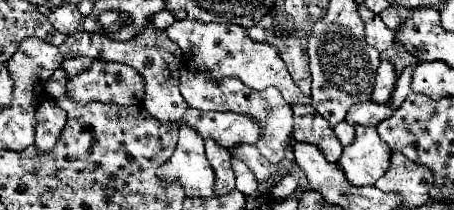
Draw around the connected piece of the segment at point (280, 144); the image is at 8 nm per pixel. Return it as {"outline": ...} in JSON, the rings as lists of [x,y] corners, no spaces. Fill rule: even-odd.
{"outline":[[[194,65],[182,67],[180,73],[180,91],[186,99],[186,103],[194,109],[202,111],[236,111],[236,113],[246,113],[250,117],[256,117],[256,121],[262,121],[262,141],[256,143],[260,153],[270,161],[270,163],[280,163],[284,159],[288,137],[292,135],[292,107],[282,99],[280,91],[274,87],[256,91],[236,77],[228,77],[222,83],[212,83],[206,75],[198,73]]]}

